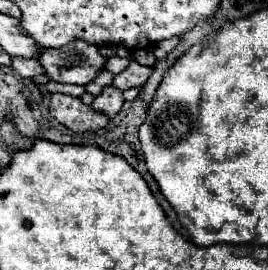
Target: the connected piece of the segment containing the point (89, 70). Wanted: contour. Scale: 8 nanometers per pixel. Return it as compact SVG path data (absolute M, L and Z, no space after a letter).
M72 41L64 45L64 49L40 49L38 61L44 65L46 75L58 83L76 83L76 85L86 85L92 81L98 73L98 69L104 67L104 57L100 55L96 45L88 45L86 41Z

